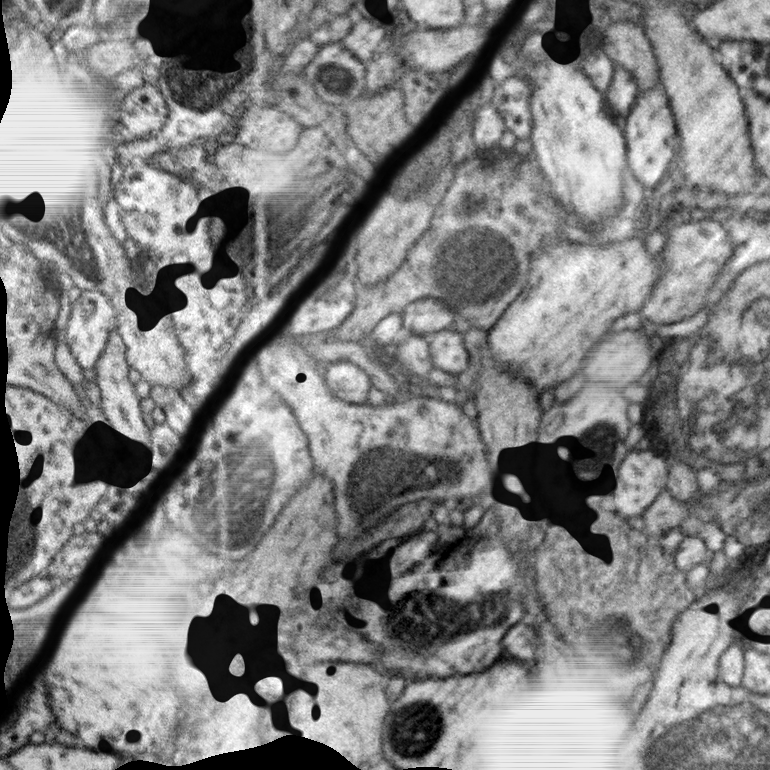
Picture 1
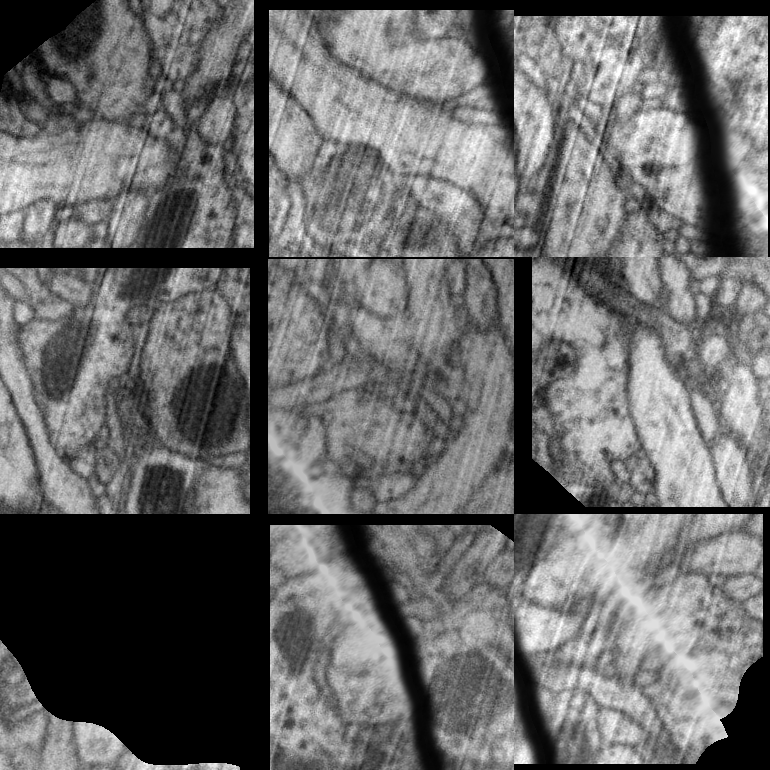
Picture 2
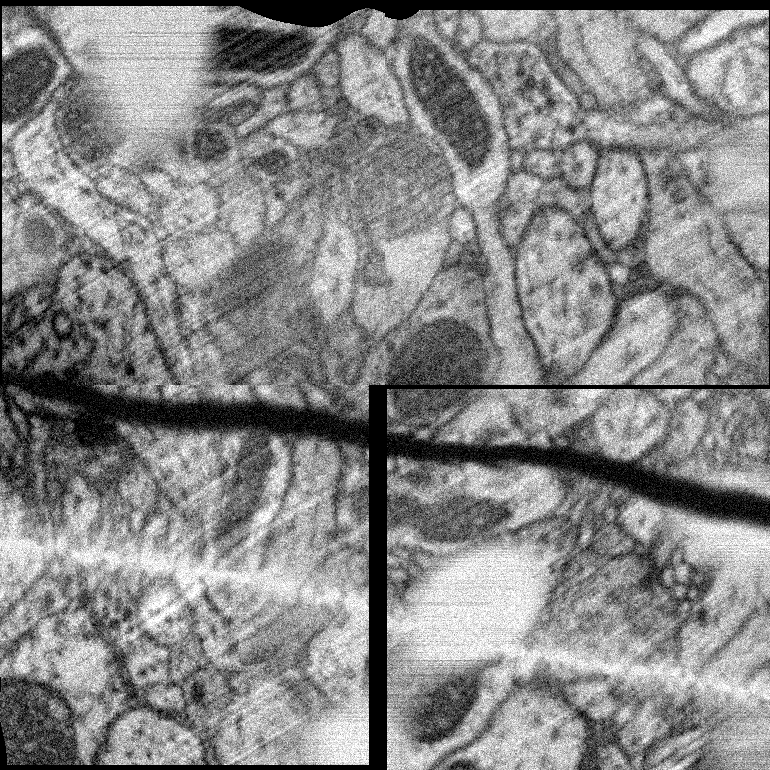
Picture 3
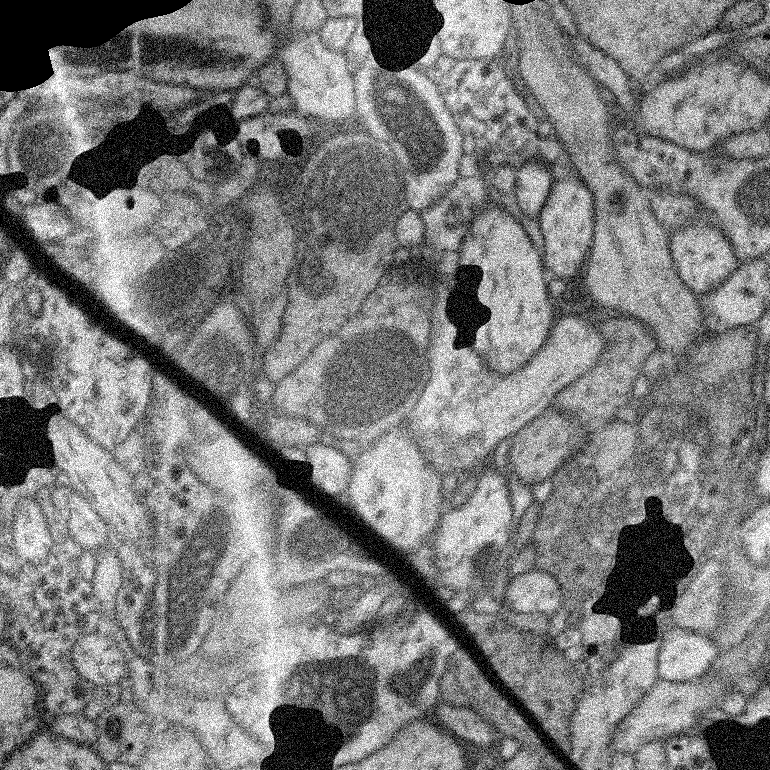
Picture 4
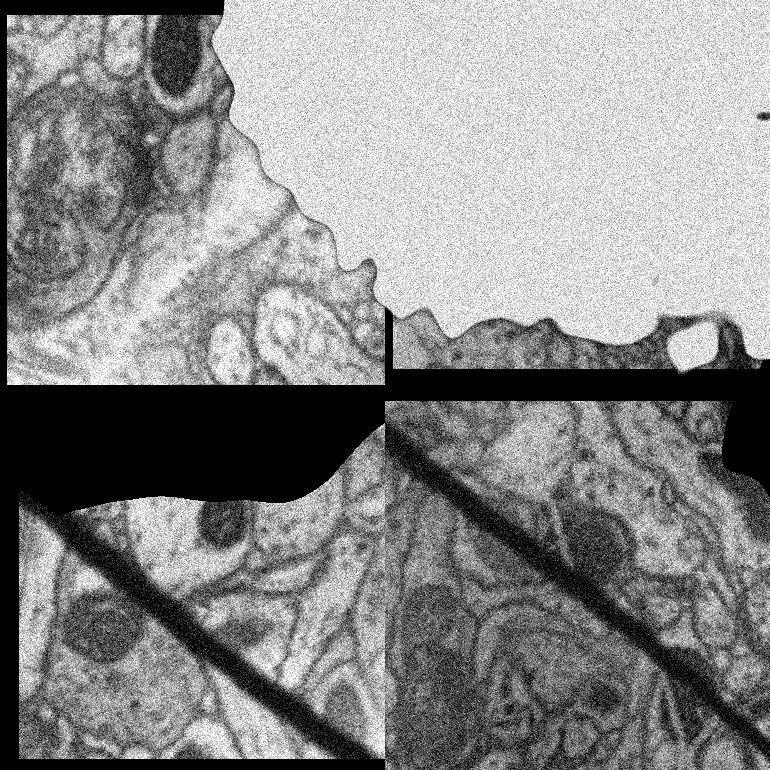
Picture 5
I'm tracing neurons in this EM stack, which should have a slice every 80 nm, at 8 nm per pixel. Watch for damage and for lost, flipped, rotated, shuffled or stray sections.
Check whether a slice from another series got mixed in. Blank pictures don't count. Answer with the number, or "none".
2

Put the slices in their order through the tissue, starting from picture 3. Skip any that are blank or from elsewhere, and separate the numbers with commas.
3, 4, 1, 5

